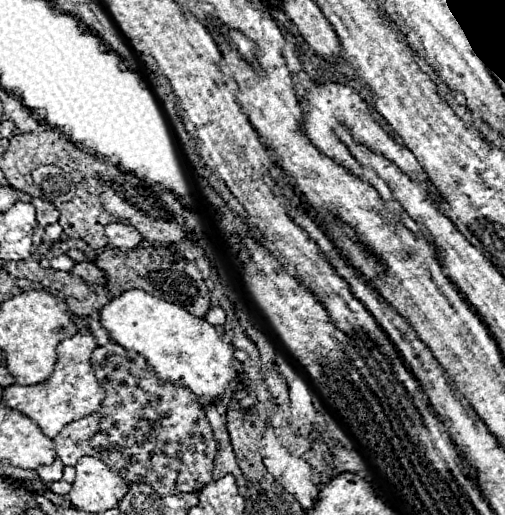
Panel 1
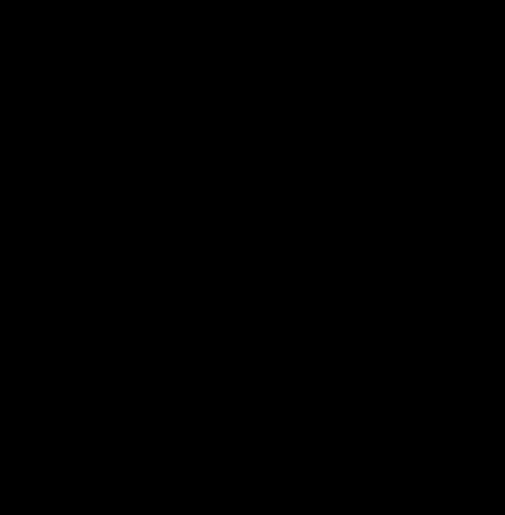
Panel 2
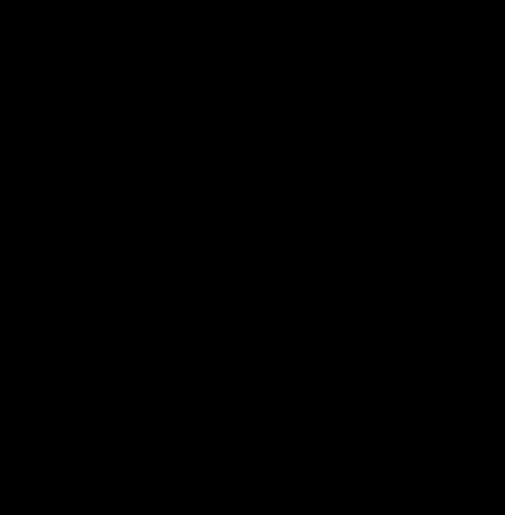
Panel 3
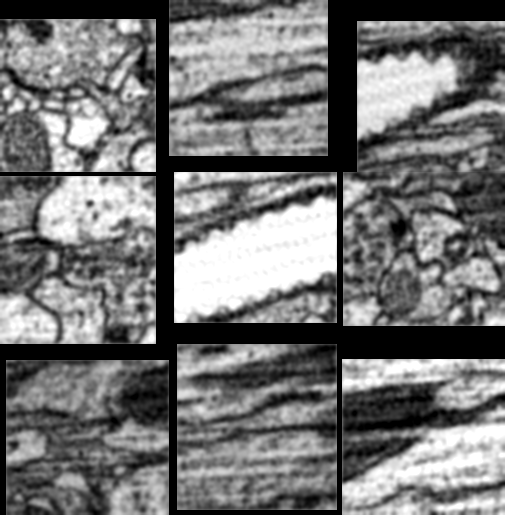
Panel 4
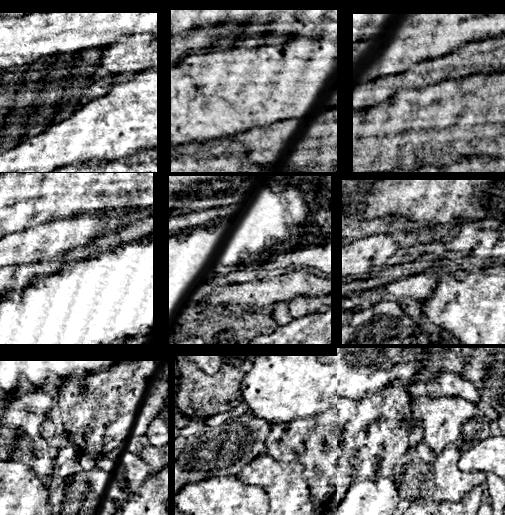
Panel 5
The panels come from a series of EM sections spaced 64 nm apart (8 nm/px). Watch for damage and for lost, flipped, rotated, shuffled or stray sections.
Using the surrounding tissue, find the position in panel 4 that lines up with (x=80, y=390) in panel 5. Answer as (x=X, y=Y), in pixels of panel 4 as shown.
(x=32, y=25)

